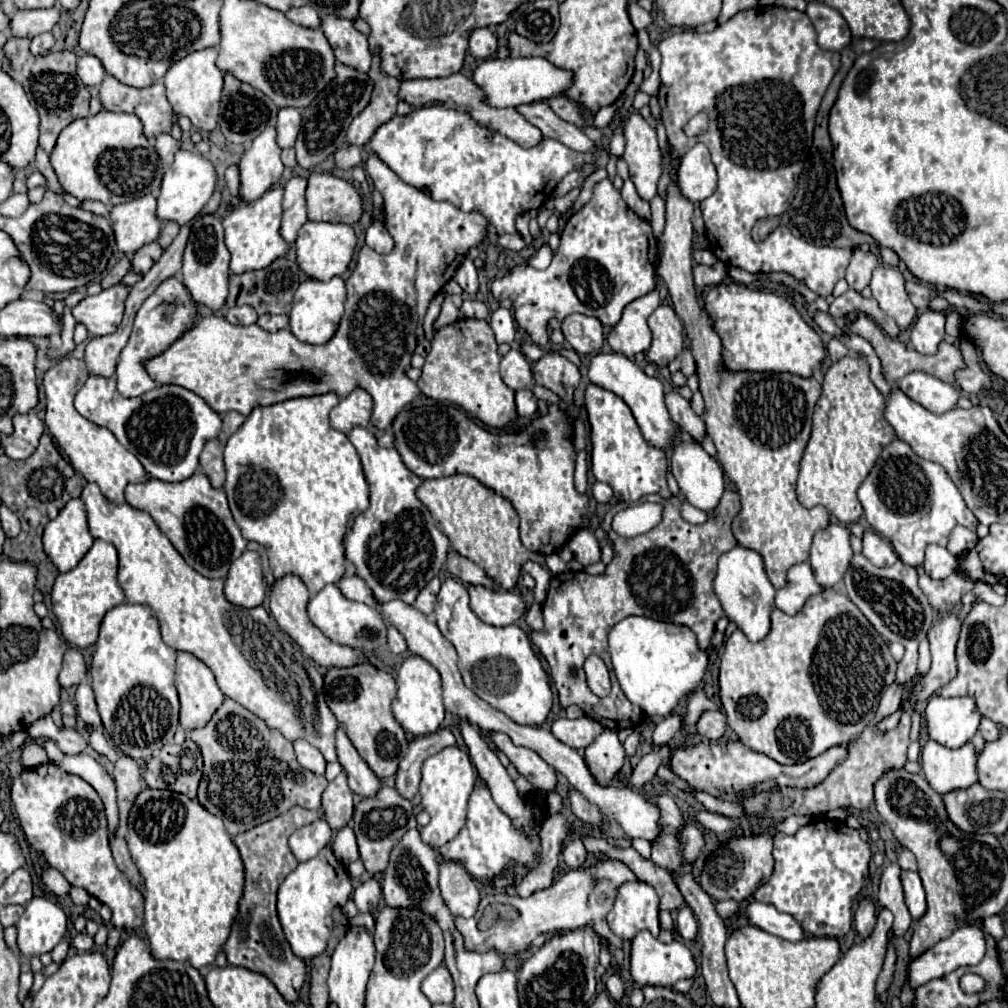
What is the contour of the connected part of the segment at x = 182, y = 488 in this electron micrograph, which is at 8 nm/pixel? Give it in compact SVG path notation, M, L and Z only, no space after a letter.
M194 472L182 482L162 482L148 476L144 482L128 484L124 496L130 506L148 512L180 556L206 578L224 578L230 564L246 550L246 540L232 518L224 490L212 488L202 472Z

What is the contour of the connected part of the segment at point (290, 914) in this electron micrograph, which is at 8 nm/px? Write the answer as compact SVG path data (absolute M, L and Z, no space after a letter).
M326 846L316 858L300 862L286 880L280 884L277 892L277 912L286 940L292 946L292 952L298 958L314 958L326 950L326 944L332 934L332 910L344 906L350 898L352 882L346 874L346 868L336 860L334 852Z

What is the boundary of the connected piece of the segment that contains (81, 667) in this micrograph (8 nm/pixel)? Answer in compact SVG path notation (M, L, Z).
M68 648L66 654L64 654L60 676L58 676L60 686L62 688L70 688L70 686L76 686L76 684L84 682L86 680L86 672L88 672L88 666L86 666L84 656L76 648Z

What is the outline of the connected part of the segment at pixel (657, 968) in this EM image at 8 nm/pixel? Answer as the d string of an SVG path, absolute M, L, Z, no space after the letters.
M640 932L634 940L632 940L632 956L630 956L630 970L632 970L632 978L646 986L674 986L674 982L682 980L682 978L692 978L696 974L696 962L694 956L690 952L690 948L684 942L672 940L670 944L662 944L658 938L654 938L650 932Z

